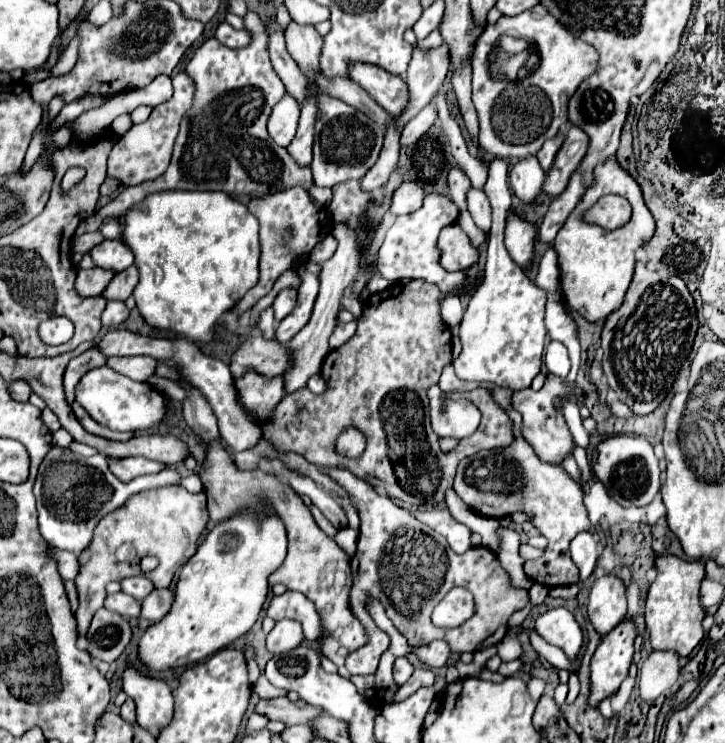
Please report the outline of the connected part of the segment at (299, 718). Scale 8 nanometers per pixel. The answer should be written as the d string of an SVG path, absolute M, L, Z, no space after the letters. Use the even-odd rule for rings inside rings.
M286 697L278 699L264 699L256 705L256 713L266 715L272 721L282 721L286 727L300 725L300 723L310 723L316 717L324 715L320 707L312 707L306 701L288 701Z

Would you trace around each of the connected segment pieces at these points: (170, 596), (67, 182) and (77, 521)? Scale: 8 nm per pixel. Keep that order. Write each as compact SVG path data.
M156 589L142 601L142 617L150 623L158 623L174 603L174 591L168 589Z
M70 169L70 171L64 175L64 179L62 179L62 191L64 191L64 193L70 191L72 185L76 185L78 181L82 181L82 175L84 175L82 169Z
M52 447L52 451L42 461L34 495L38 505L38 525L42 537L58 551L72 551L80 555L88 549L92 541L92 533L102 517L116 511L126 503L126 499L134 493L140 493L144 489L158 489L164 485L176 485L180 481L180 475L174 469L162 469L160 473L136 477L128 485L120 483L110 467L108 459L100 453L92 457L74 455L68 449Z

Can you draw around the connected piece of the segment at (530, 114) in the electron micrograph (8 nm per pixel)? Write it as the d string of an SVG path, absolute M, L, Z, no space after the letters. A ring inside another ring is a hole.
M536 5L516 17L502 15L498 23L484 29L472 57L472 101L480 121L480 147L504 159L526 159L536 155L544 141L554 139L568 123L570 97L580 83L596 71L598 51L562 27L544 5ZM500 35L518 37L536 47L540 55L540 73L534 73L534 81L500 81L490 75L488 55L496 47Z

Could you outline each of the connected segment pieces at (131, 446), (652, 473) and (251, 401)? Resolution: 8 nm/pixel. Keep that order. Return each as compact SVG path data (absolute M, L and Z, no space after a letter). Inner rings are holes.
M142 433L134 435L128 441L104 441L106 447L102 453L110 459L126 459L126 457L146 457L164 465L176 465L184 461L188 445L182 439L160 435L160 433Z
M616 435L596 447L592 461L596 477L606 485L608 495L622 507L644 507L660 491L660 467L652 445L644 437Z
M246 371L240 379L234 381L238 403L246 411L246 415L254 421L268 423L274 417L276 405L284 399L284 377L262 377L254 371Z

